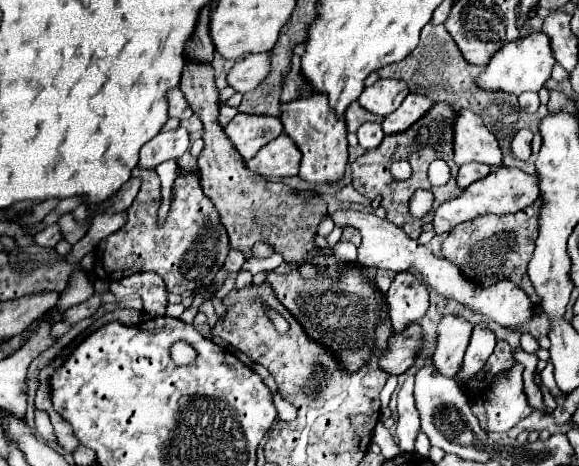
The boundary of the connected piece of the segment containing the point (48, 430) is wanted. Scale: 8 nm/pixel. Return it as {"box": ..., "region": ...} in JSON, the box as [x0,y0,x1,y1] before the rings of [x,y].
{"box":[35,409,55,443],"region":[[[35,409],[35,429],[39,433],[41,439],[49,441],[49,443],[55,443],[55,433],[53,433],[53,427],[47,419],[47,413],[41,411],[41,409]]]}

